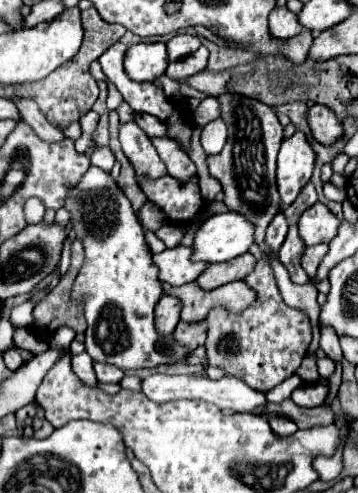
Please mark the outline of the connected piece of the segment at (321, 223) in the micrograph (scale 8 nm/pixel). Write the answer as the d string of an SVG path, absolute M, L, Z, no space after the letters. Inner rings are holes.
M324 203L312 205L312 209L306 209L298 221L300 237L304 245L318 245L318 243L330 243L338 233L340 221L330 213L330 209Z

